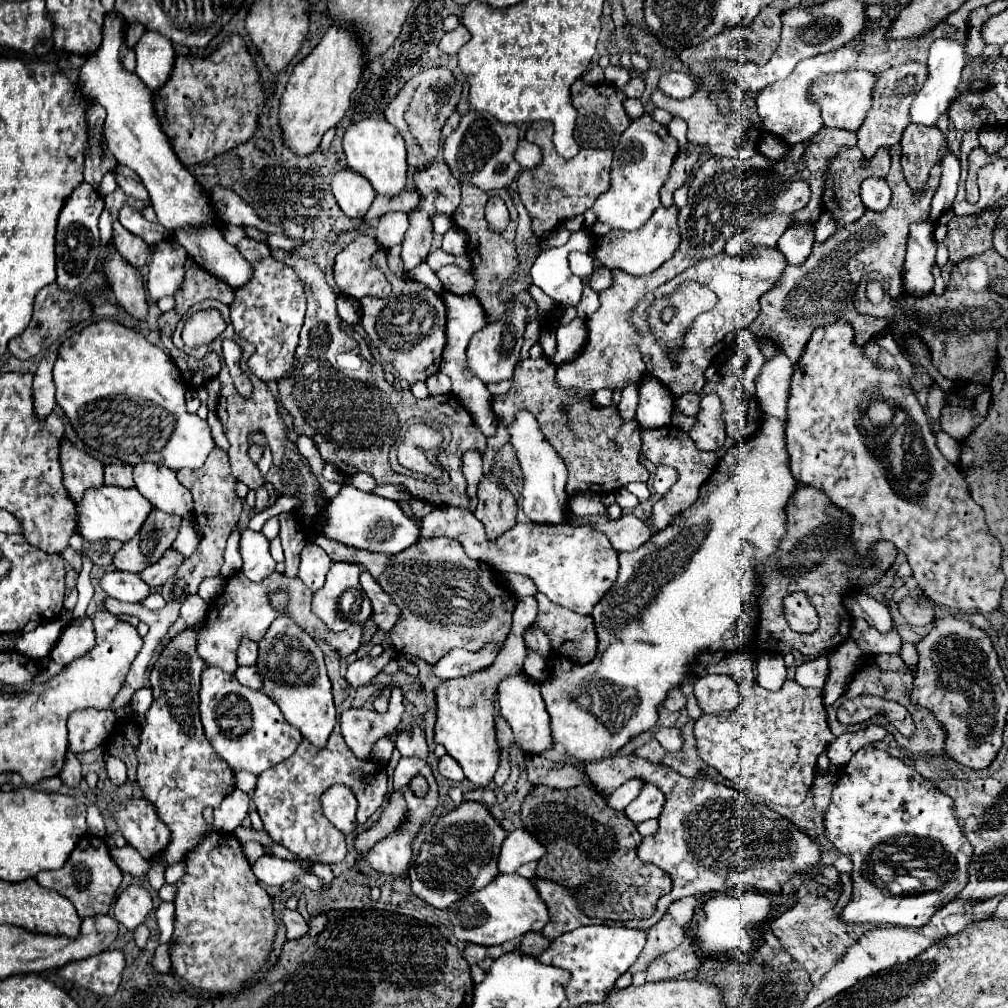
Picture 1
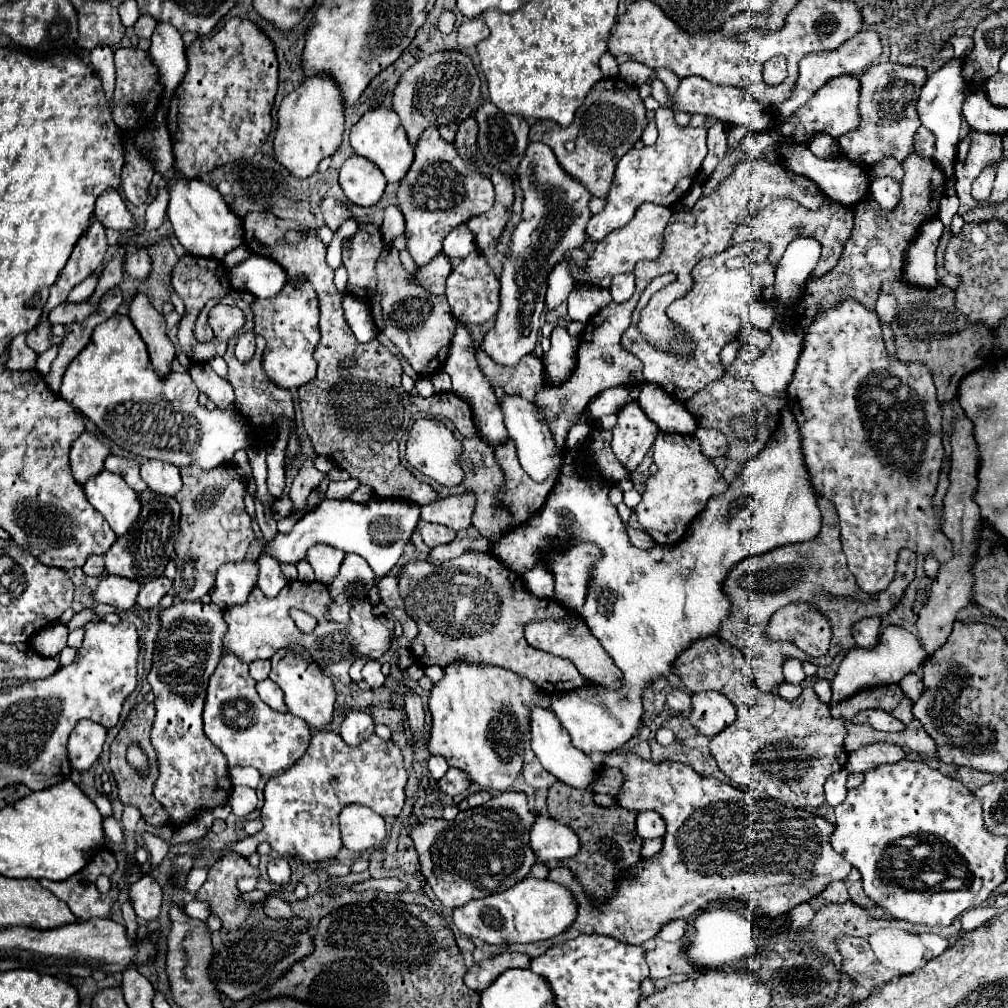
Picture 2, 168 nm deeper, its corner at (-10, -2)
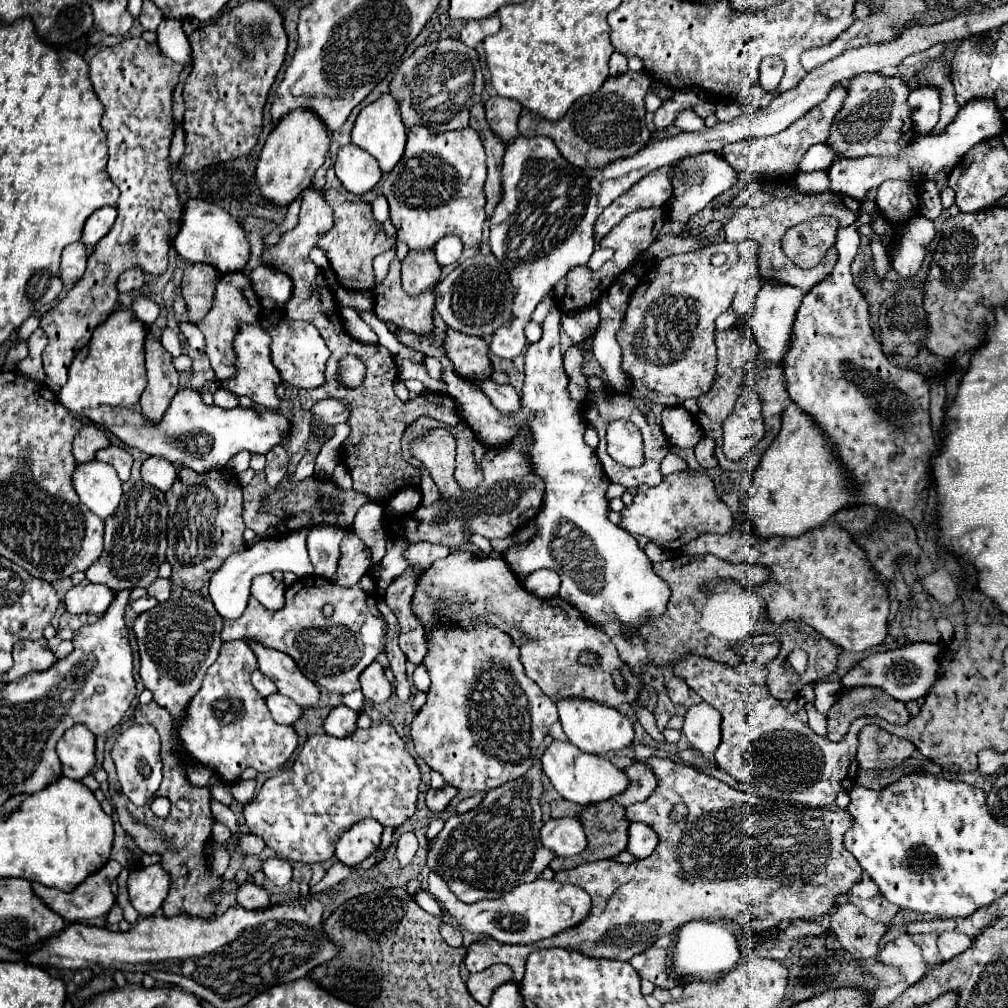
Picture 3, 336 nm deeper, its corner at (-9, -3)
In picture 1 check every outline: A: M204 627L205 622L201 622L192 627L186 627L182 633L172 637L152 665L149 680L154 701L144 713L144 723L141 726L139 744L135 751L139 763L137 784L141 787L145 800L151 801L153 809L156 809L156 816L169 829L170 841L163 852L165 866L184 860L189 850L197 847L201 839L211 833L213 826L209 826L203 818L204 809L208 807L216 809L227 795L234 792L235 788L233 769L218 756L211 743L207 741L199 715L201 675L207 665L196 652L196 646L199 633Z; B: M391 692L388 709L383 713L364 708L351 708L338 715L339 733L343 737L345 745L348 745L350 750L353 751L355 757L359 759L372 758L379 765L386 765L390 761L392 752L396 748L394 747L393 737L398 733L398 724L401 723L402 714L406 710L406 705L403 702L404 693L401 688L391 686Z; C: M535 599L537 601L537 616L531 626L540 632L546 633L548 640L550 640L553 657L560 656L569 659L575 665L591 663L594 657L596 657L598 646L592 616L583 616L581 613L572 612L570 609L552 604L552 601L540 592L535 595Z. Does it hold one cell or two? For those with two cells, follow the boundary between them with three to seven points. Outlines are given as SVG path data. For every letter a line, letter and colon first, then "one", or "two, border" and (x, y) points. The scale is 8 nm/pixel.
A: one
B: two, border (392, 738), (381, 736), (371, 748), (369, 755), (371, 757)
C: one

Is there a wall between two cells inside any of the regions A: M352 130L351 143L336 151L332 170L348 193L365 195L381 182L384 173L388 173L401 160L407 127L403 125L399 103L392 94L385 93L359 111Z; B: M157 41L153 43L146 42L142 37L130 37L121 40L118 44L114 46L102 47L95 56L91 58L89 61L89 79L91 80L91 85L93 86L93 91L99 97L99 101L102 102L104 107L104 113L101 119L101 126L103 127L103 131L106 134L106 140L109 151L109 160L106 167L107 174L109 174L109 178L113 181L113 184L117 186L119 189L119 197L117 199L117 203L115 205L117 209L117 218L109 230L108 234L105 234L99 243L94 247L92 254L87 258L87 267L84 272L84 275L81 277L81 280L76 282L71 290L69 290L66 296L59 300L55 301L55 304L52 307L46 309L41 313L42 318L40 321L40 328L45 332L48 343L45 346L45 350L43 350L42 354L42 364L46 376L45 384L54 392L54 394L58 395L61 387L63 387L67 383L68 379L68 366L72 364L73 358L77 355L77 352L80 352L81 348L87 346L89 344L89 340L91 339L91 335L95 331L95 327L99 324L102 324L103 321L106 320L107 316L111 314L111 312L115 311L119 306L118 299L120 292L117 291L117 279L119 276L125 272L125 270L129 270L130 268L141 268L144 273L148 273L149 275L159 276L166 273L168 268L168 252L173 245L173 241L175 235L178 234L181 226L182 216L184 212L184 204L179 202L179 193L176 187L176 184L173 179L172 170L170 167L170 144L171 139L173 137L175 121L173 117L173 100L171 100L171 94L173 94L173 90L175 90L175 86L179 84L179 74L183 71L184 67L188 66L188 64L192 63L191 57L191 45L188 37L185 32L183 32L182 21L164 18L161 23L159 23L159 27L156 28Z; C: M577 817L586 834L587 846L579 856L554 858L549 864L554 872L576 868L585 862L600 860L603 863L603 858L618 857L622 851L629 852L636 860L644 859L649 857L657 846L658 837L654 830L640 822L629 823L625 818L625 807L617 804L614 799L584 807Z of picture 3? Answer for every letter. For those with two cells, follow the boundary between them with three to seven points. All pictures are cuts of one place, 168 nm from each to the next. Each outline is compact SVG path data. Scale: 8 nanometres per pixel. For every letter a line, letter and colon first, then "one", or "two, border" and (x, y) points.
A: two, border (351, 143), (367, 151), (374, 158), (383, 173)
B: two, border (156, 42), (163, 54), (183, 67)
C: two, border (630, 823), (627, 829), (625, 850)

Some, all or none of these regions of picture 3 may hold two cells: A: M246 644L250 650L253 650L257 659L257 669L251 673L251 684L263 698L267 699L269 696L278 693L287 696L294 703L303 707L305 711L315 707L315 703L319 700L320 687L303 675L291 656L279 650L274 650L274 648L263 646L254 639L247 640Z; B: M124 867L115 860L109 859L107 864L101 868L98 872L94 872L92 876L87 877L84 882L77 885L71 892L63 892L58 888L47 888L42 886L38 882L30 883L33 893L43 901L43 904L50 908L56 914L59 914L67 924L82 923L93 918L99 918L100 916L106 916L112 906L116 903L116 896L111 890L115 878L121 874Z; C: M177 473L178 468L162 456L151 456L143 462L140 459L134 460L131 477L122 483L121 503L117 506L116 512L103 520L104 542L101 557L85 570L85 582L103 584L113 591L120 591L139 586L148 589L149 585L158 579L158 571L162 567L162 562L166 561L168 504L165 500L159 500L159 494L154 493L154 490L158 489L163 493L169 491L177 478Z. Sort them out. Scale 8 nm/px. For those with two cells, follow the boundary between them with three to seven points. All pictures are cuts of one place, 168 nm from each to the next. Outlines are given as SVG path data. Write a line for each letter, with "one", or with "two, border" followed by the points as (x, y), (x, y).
A: two, border (257, 670), (271, 680), (277, 692)
B: one
C: two, border (142, 462), (139, 469), (140, 476), (154, 489)

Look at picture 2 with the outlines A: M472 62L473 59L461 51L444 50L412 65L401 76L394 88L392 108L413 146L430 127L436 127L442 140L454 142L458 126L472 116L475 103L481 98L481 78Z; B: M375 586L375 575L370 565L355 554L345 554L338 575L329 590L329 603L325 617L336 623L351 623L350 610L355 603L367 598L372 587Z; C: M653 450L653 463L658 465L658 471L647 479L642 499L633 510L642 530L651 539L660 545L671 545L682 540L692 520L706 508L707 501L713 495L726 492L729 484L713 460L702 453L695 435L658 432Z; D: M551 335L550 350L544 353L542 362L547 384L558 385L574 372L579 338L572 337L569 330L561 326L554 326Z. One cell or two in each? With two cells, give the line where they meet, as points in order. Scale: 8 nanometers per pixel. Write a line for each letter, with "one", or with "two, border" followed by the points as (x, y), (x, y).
A: one
B: one
C: one
D: one

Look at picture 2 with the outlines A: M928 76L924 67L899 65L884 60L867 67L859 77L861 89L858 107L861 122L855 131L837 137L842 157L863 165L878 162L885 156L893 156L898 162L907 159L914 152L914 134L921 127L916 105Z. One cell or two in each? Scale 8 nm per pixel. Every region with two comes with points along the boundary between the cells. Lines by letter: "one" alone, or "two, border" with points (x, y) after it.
A: one

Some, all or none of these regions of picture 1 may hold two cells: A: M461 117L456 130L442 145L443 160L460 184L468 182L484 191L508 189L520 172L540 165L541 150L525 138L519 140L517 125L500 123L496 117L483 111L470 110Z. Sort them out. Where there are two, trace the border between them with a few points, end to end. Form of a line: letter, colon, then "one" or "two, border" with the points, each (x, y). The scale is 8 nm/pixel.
A: two, border (519, 140), (514, 151), (514, 157), (522, 170)

